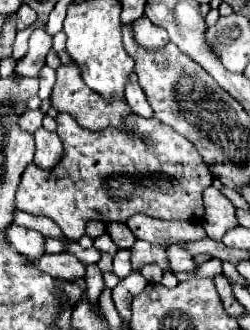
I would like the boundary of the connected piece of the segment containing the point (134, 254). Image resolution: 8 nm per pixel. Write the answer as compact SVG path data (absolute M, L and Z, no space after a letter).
M137 240L131 248L131 264L133 270L141 270L145 264L157 264L163 272L175 274L179 280L189 280L191 274L177 274L169 266L169 258L165 254L165 248L155 248L153 244L147 244L145 240Z

